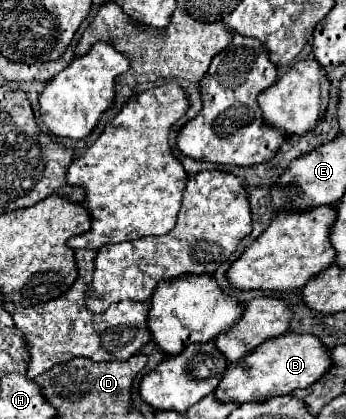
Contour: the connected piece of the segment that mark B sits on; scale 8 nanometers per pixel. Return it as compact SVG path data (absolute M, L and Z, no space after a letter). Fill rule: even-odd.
M284 333L258 345L250 355L238 363L230 363L218 389L214 391L220 401L266 401L276 395L290 395L300 387L310 387L330 369L330 353L322 347L320 339L300 333Z

